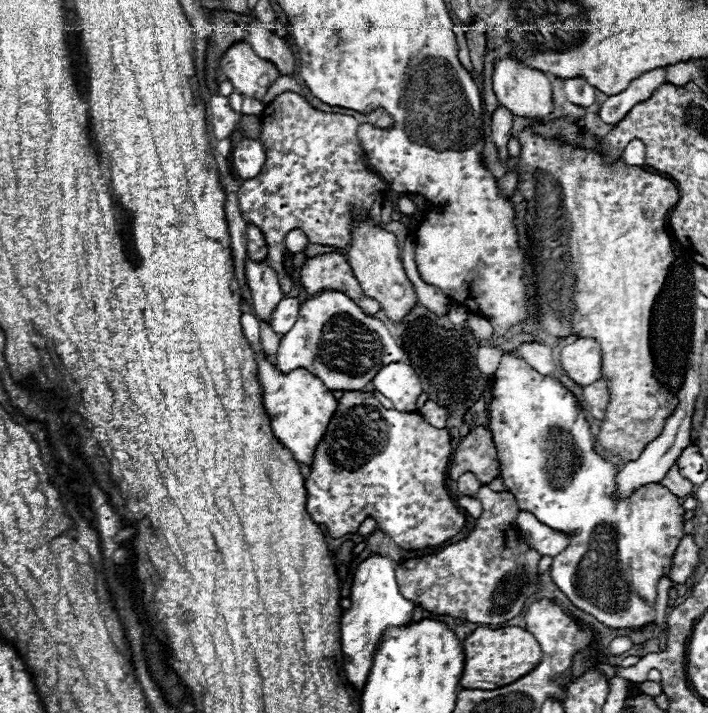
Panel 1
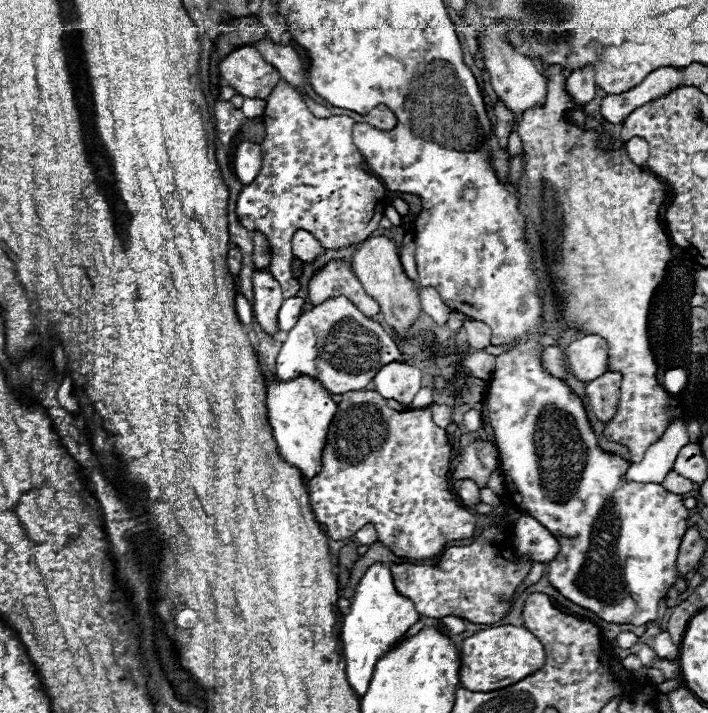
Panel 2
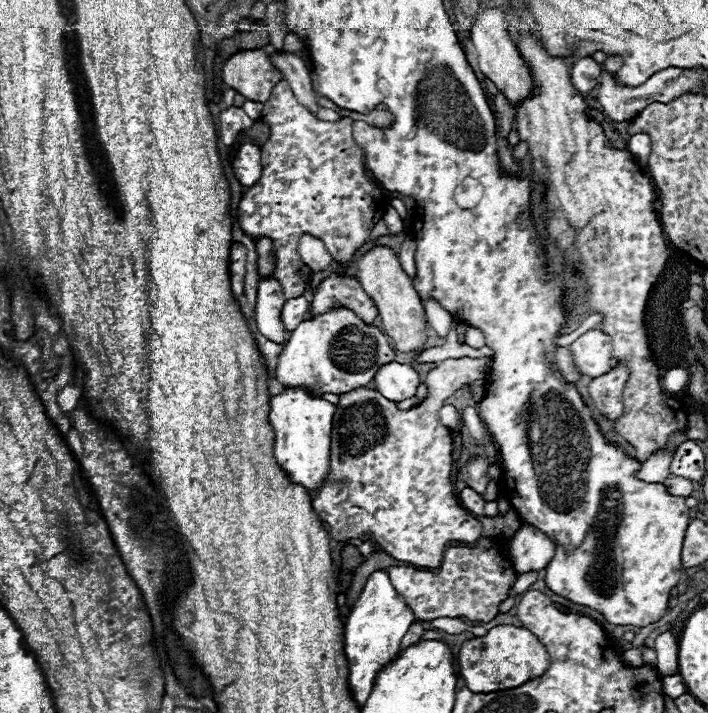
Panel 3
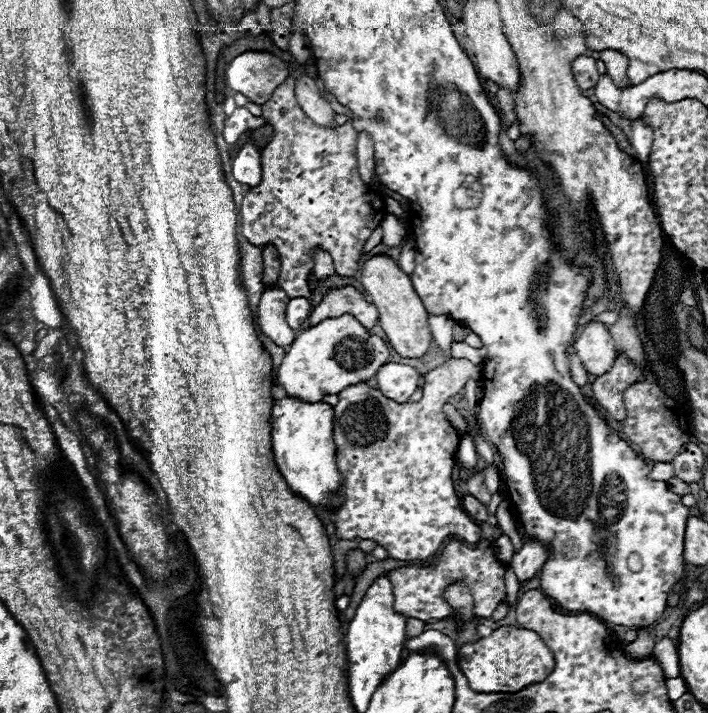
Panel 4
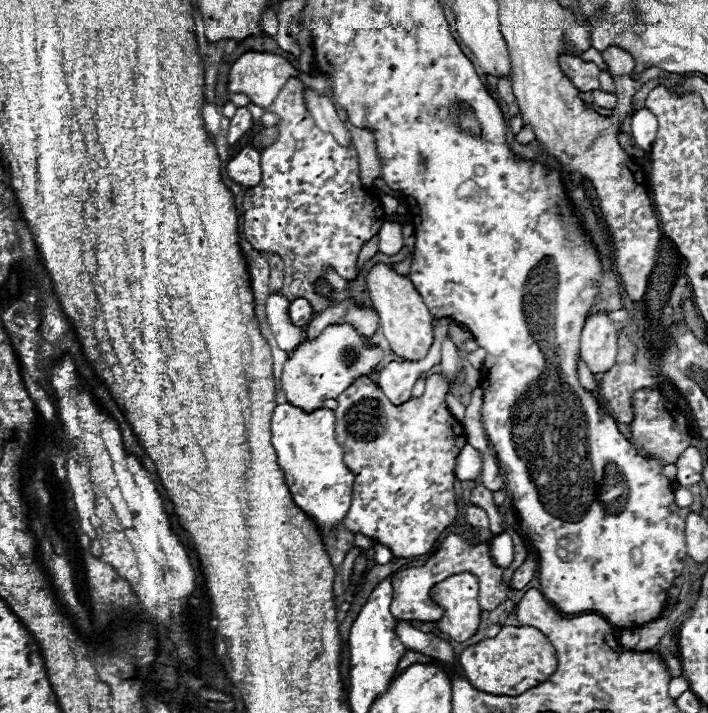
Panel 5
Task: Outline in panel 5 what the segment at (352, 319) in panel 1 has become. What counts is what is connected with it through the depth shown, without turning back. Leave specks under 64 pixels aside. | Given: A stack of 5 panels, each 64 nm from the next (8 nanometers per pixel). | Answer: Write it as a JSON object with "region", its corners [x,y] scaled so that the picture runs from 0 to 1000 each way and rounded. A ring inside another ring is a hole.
{"region":[[[494,454],[463,457],[449,477],[432,477],[415,491],[415,499],[404,505],[398,516],[398,547],[412,569],[429,578],[444,578],[455,572],[458,561],[483,553],[506,527],[523,525],[540,499],[540,491],[525,488]]]}

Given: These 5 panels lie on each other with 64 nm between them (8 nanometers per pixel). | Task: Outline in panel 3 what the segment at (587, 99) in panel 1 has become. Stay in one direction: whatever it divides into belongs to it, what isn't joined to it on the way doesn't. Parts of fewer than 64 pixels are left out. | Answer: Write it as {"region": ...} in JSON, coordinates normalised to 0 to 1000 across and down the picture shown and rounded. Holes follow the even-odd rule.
{"region":[[[819,81],[819,84],[814,84],[814,90],[805,98],[808,118],[814,121],[814,126],[822,135],[828,135],[845,118],[847,101],[850,98],[847,98],[847,90],[842,84],[836,84],[836,81]]]}

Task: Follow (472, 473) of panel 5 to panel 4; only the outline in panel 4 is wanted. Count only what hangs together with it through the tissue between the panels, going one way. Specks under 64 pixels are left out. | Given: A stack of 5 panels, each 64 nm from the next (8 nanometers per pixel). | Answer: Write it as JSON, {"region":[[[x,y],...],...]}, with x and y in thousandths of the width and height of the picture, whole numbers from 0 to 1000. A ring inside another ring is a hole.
{"region":[[[655,612],[655,614],[653,614],[653,620],[650,620],[645,644],[648,652],[662,662],[669,662],[669,659],[675,656],[678,642],[675,642],[675,634],[672,634],[669,620],[667,620],[661,612]]]}

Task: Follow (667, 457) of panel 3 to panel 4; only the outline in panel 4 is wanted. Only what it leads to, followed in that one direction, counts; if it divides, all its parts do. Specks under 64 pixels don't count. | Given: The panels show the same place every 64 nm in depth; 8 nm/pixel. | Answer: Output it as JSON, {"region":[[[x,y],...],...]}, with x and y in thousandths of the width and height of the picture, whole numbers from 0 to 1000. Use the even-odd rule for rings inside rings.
{"region":[[[927,648],[918,668],[924,673],[946,673],[946,670],[952,670],[952,656],[944,648]]]}

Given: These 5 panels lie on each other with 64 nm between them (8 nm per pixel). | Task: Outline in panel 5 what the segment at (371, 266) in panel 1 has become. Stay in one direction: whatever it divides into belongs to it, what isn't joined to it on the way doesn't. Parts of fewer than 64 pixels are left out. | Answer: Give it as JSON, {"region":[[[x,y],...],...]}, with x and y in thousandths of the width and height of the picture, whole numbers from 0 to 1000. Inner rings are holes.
{"region":[[[531,370],[520,390],[520,410],[523,421],[528,426],[528,435],[537,443],[537,460],[551,480],[551,488],[556,496],[562,496],[571,505],[590,508],[602,502],[613,471],[610,471],[610,440],[605,438],[596,415],[588,410],[585,398],[576,393],[576,387],[565,387],[556,379],[551,379],[548,370]]]}

